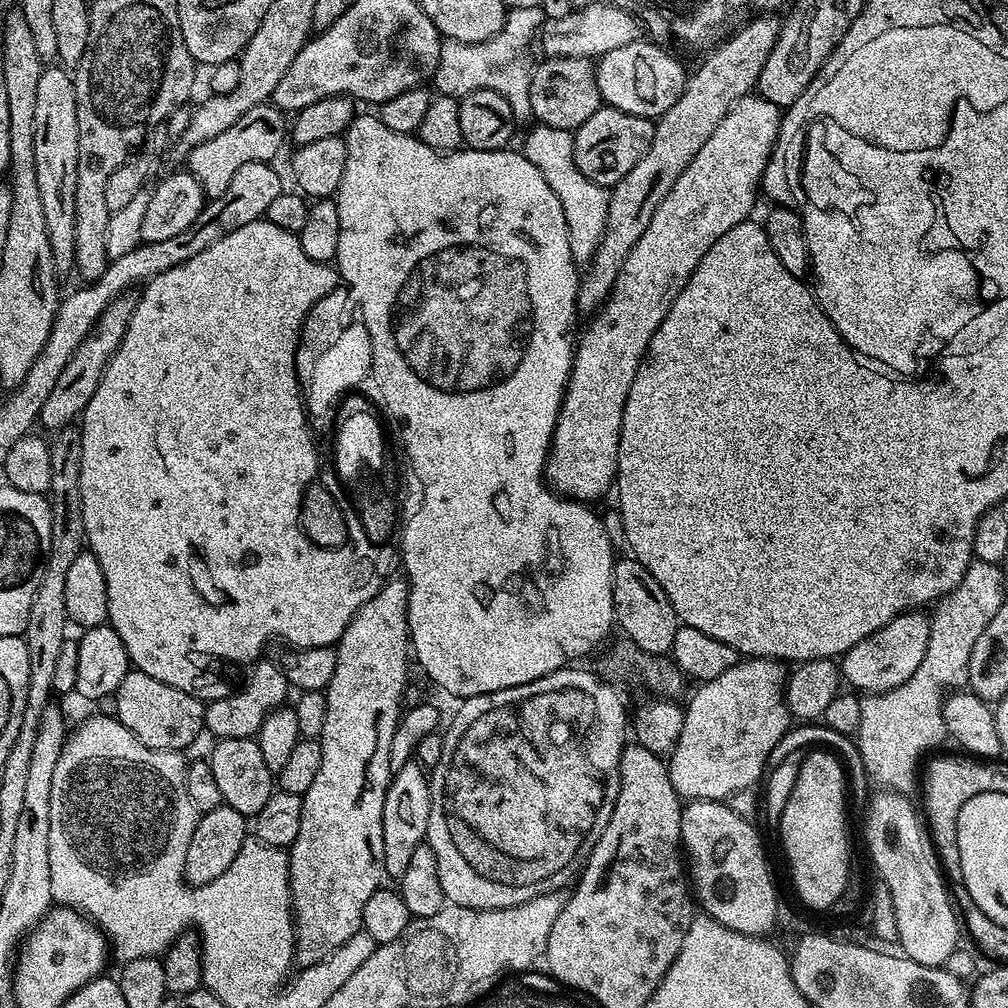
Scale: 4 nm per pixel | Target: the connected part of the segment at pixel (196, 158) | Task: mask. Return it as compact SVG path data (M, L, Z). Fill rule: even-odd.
M271 102L259 104L254 106L254 110L246 110L246 114L242 114L242 118L234 122L234 126L222 130L222 134L214 134L212 140L202 142L187 153L186 168L202 186L205 197L208 200L217 200L222 198L223 192L228 189L240 167L246 166L246 162L275 161L274 158L279 154L280 147L283 146L284 140L286 144L289 136L290 128L286 123L285 113Z

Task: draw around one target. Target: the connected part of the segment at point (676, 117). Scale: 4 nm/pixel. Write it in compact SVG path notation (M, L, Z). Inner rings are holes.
M756 14L729 40L721 39L705 55L709 56L697 66L696 73L687 77L678 102L674 102L674 106L655 121L654 142L650 142L650 150L638 158L634 170L630 170L626 178L610 189L604 233L587 265L588 273L585 271L580 277L580 289L576 295L577 313L592 314L603 308L622 270L622 262L626 262L630 250L634 250L638 238L646 234L646 226L650 226L650 218L654 218L654 210L658 210L662 198L666 198L674 182L678 182L682 170L694 162L698 150L702 150L706 138L714 134L718 122L722 122L729 110L759 85L762 66L766 66L766 58L770 58L770 50L774 50L781 23L779 15Z

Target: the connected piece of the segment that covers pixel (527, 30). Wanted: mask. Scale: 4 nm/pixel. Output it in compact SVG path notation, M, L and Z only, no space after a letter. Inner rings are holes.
M543 7L514 8L505 15L502 30L498 30L494 38L486 38L473 44L445 39L438 54L435 91L442 96L459 98L474 90L494 90L502 94L506 102L510 102L510 110L514 110L517 121L531 121L530 78L534 60L528 57L528 47L531 44L533 47L544 21Z

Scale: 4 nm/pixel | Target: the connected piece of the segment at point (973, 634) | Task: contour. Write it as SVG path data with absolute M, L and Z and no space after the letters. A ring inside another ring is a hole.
M973 559L966 574L962 574L962 582L937 600L931 609L930 642L926 646L922 666L918 666L918 670L914 670L902 686L894 686L894 690L860 696L862 722L858 722L854 737L856 748L860 752L862 766L868 771L869 781L876 783L877 780L881 789L905 794L912 794L915 788L917 791L918 769L922 761L936 750L931 748L946 740L946 693L967 685L970 650L974 650L974 642L978 642L978 634L986 630L990 618L998 614L998 606L1006 603L1004 578L1000 571L995 564Z

